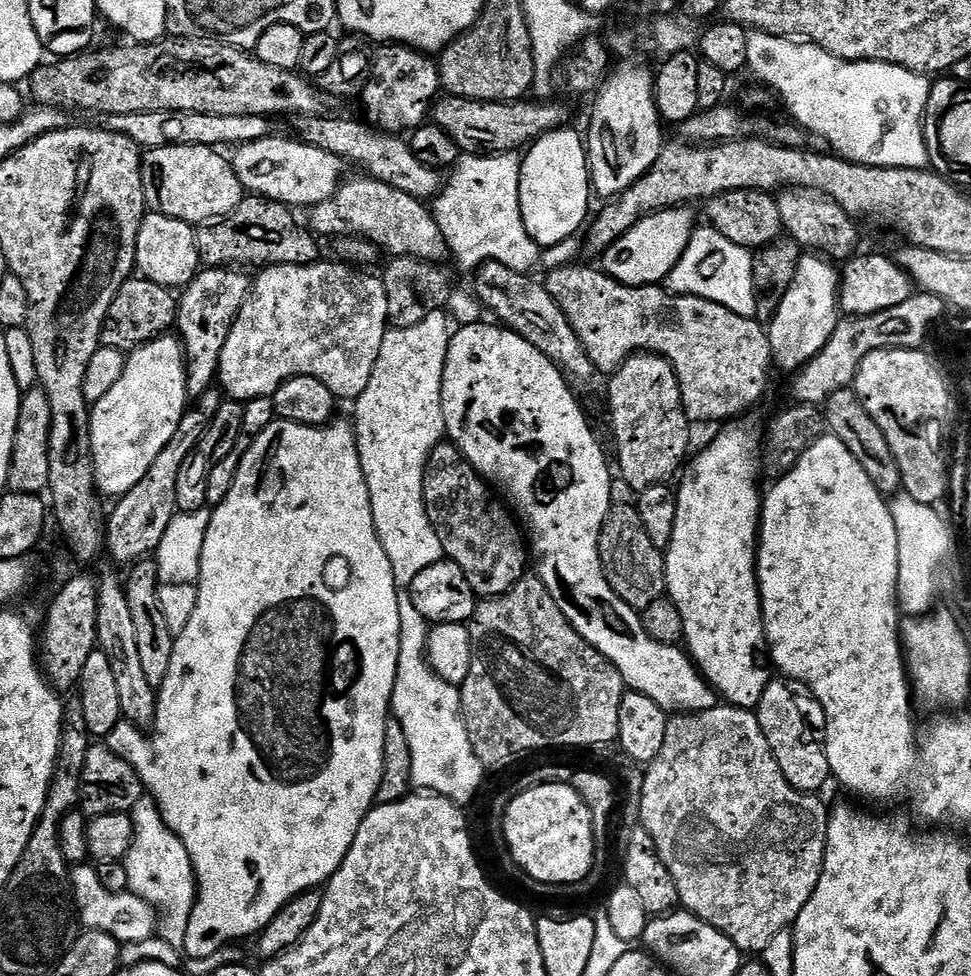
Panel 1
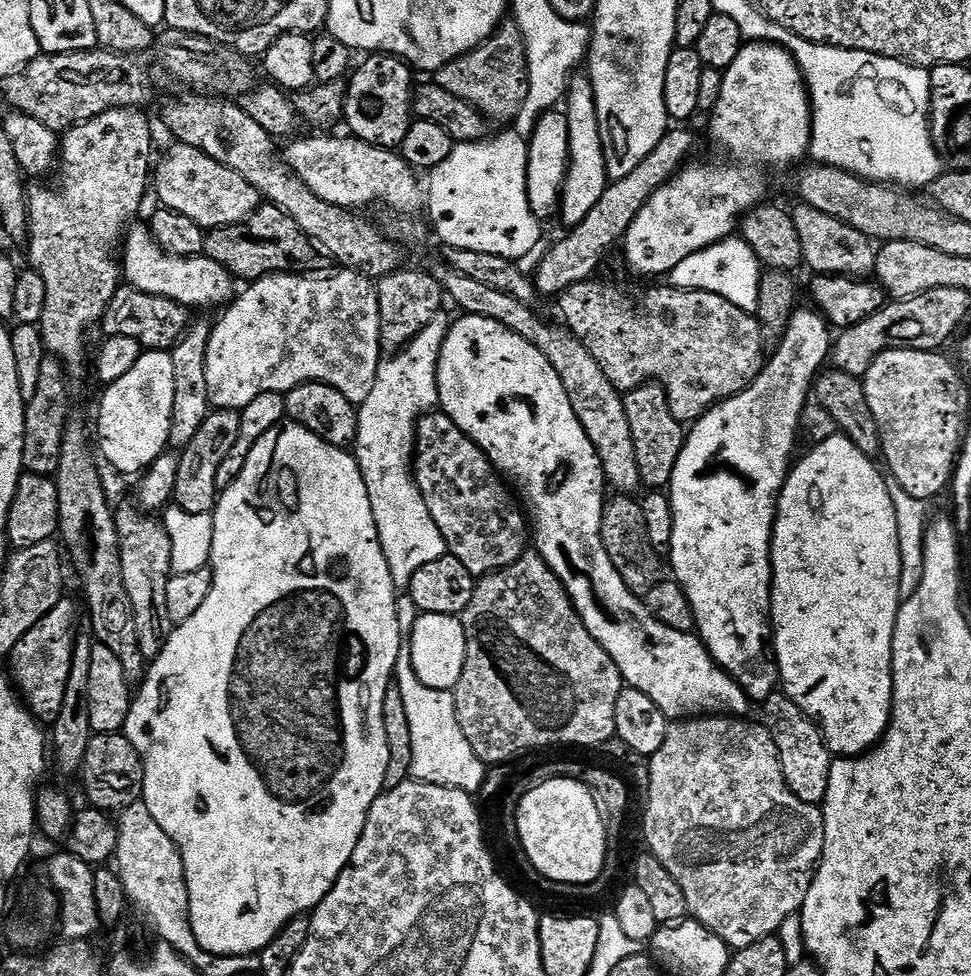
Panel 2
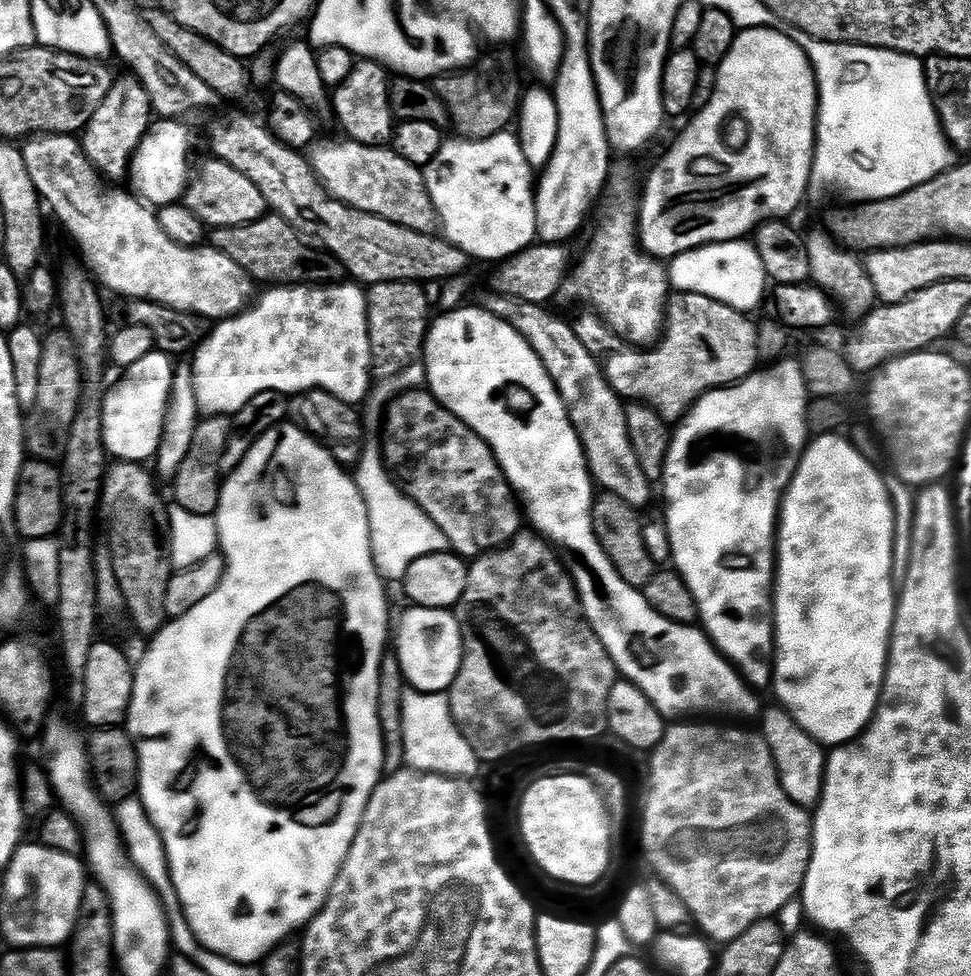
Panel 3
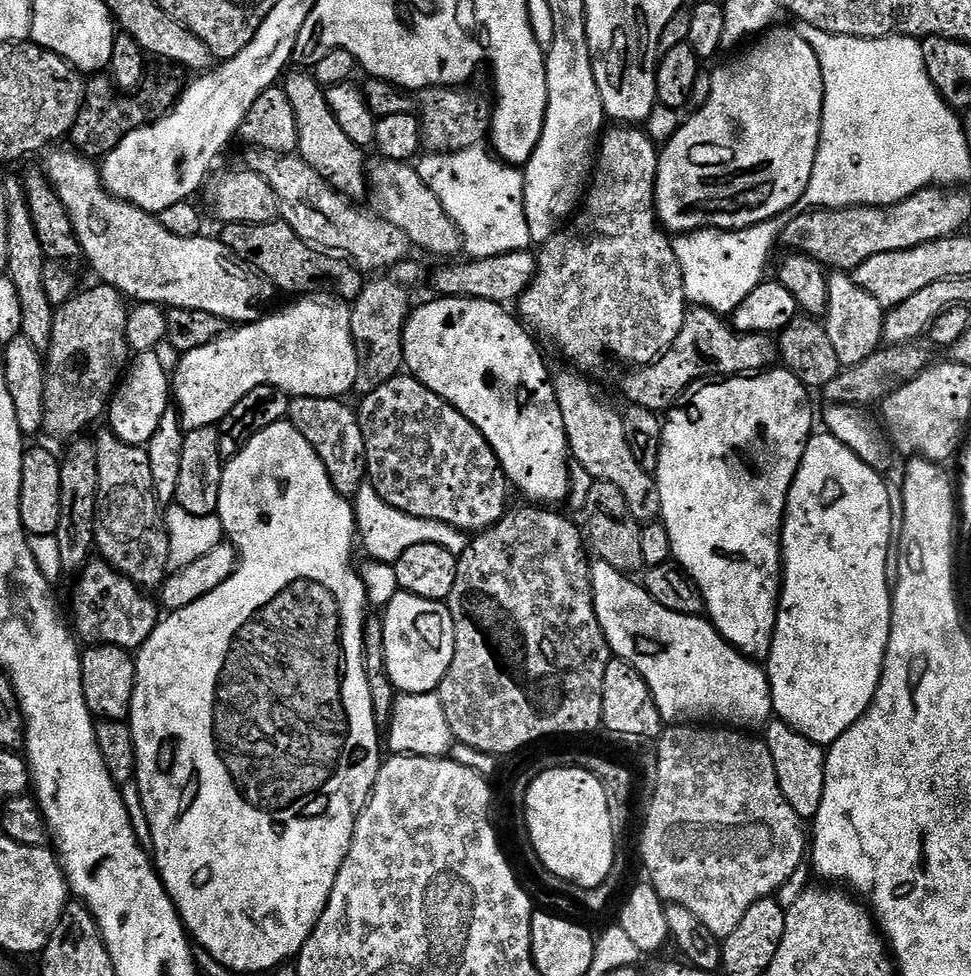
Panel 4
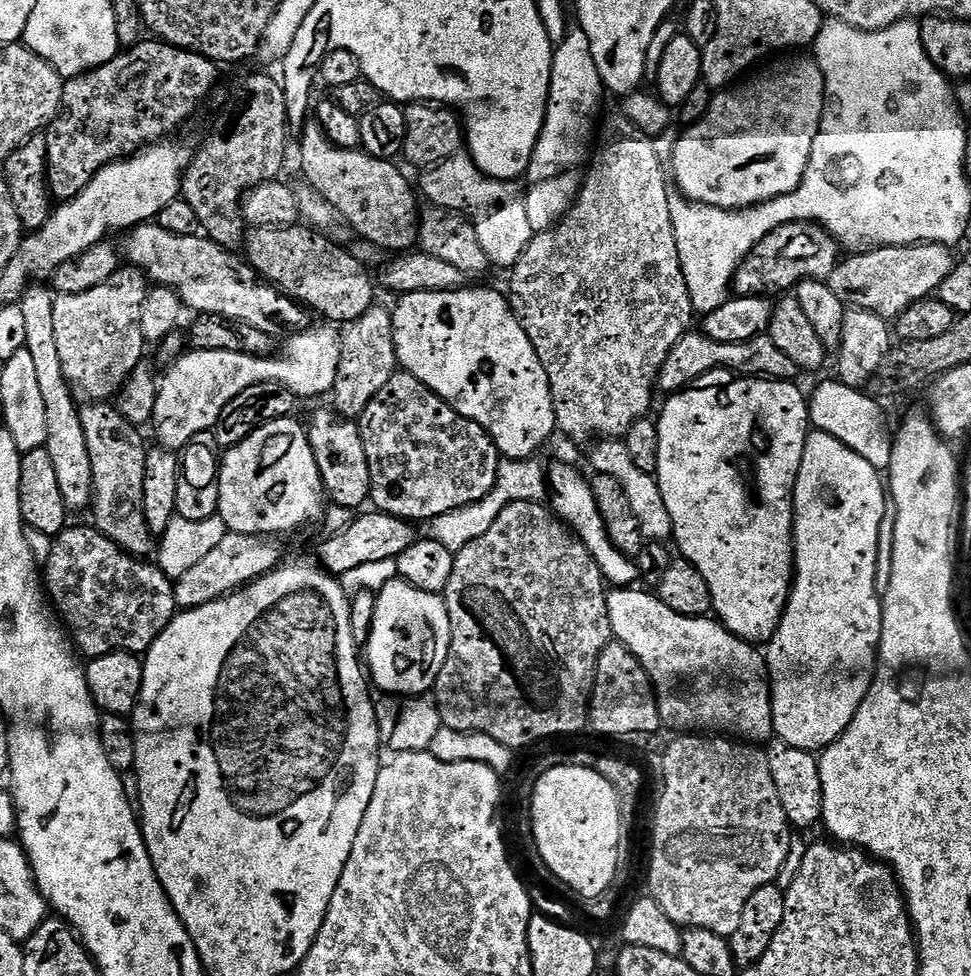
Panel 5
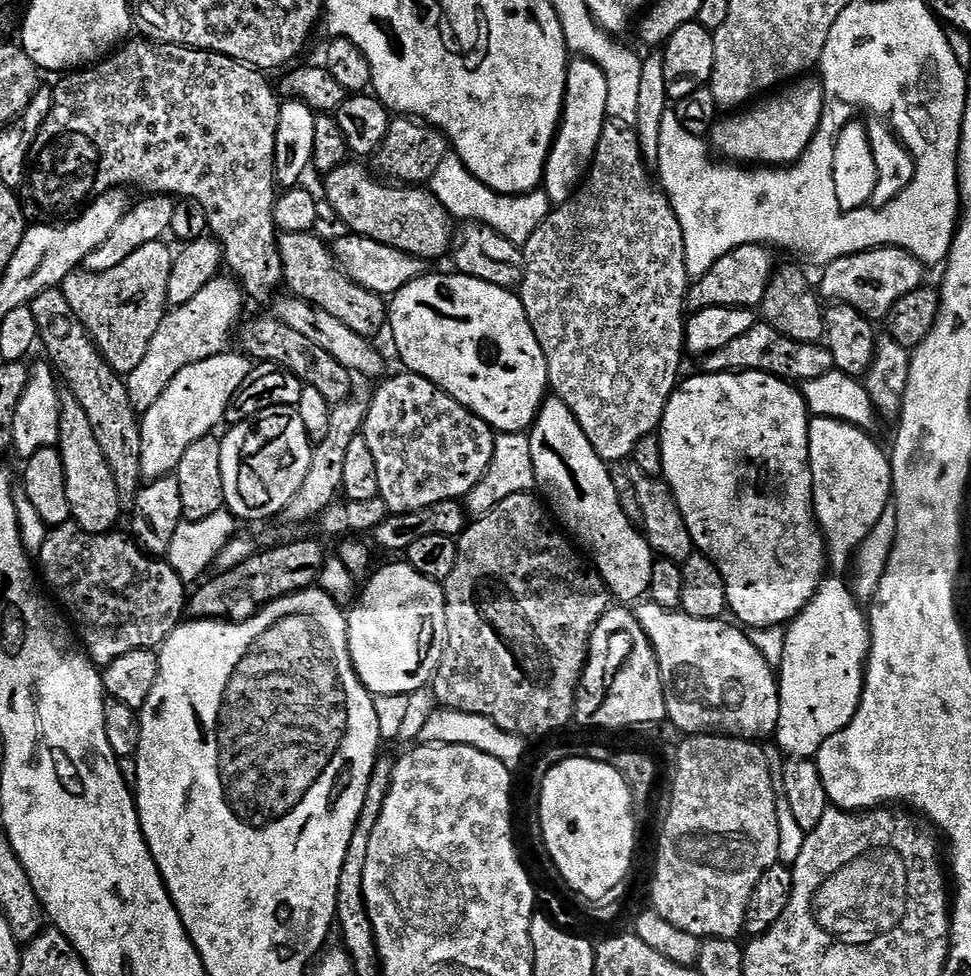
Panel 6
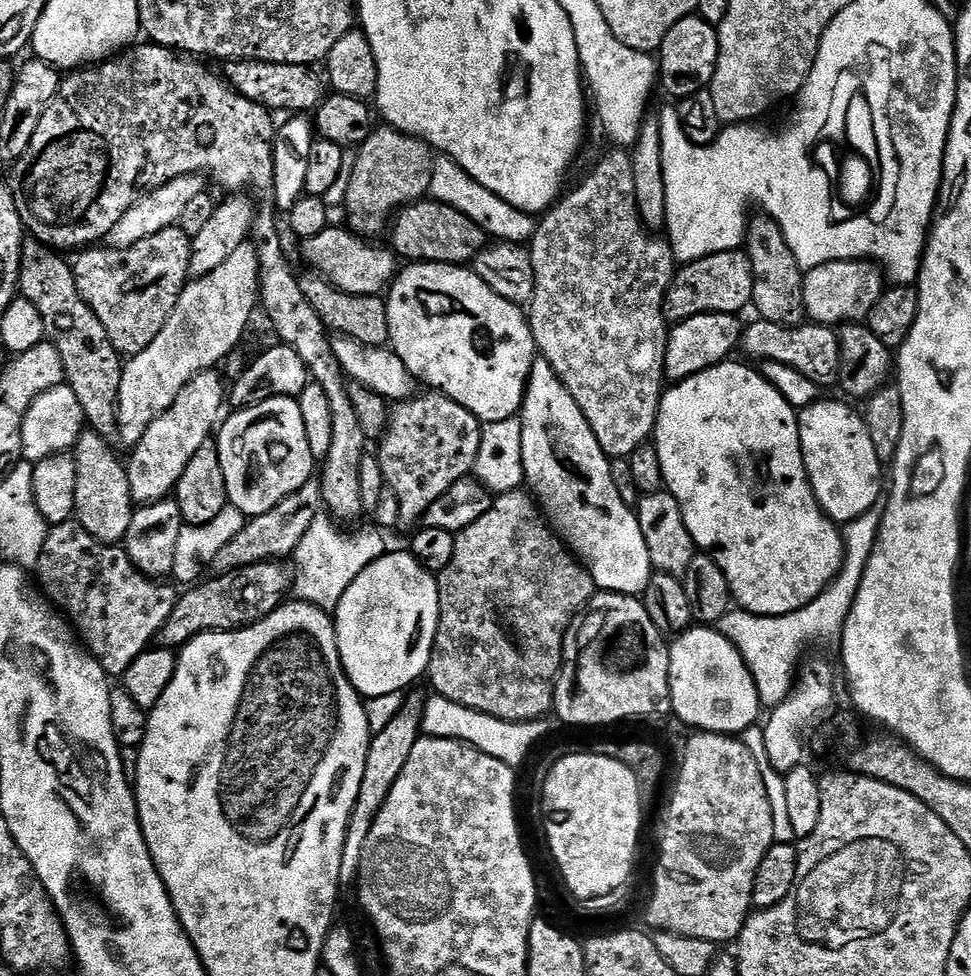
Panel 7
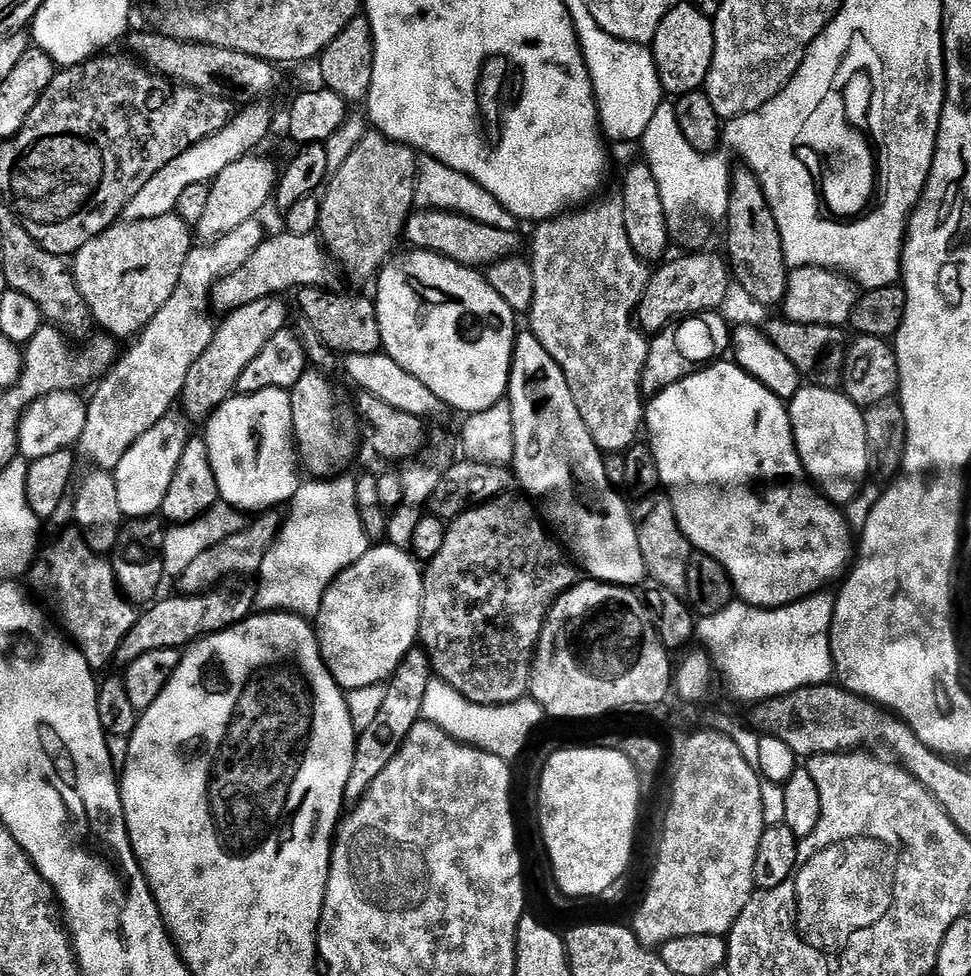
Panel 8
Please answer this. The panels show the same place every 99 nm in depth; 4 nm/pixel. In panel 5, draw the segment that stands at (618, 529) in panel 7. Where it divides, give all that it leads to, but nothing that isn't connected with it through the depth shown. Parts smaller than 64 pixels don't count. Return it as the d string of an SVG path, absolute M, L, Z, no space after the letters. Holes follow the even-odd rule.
M556 464L553 468L549 467L546 475L552 495L551 511L576 533L578 539L586 546L586 550L590 550L594 562L598 562L598 566L602 570L605 581L612 586L635 585L637 583L635 580L638 580L635 559L620 552L618 546L614 546L614 542L609 538L604 519L598 510L598 502L594 500L594 490L589 477L587 475L584 477L578 469L571 468L568 464Z

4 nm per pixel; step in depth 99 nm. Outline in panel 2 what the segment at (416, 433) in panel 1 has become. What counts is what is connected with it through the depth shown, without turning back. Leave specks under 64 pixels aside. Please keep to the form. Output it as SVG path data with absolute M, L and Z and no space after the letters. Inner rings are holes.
M437 312L411 342L399 352L381 359L370 395L366 402L358 405L356 414L354 455L366 482L366 494L370 494L380 545L386 554L392 580L400 590L407 589L414 574L418 574L426 562L434 562L446 552L442 534L434 518L430 518L430 510L426 510L426 502L409 468L414 460L416 423L440 402L436 371L442 342L450 327L450 316L446 312Z

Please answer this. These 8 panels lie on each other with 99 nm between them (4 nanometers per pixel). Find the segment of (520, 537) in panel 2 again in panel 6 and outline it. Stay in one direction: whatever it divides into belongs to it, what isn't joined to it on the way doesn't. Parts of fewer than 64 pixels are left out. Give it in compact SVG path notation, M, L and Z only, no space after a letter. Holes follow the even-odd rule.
M400 370L400 373L398 373L397 376L392 376L389 378L388 384L389 388L384 388L381 390L381 392L378 392L378 390L372 392L372 400L368 404L367 412L365 412L364 414L364 427L362 429L363 438L367 446L369 446L370 455L372 458L374 458L374 467L377 470L377 490L379 492L379 499L383 500L384 505L388 507L389 513L395 514L398 512L413 512L414 510L422 510L426 506L434 506L438 502L446 502L447 500L459 501L461 498L467 497L468 493L475 490L475 488L478 486L478 482L480 481L481 477L484 476L486 470L488 469L490 458L492 457L492 442L494 439L493 429L489 426L488 423L486 423L485 420L475 416L473 412L469 410L469 408L459 404L456 399L454 399L450 394L446 394L445 392L443 392L443 390L441 390L437 384L430 383L430 381L428 381L425 376L419 376L417 372Z

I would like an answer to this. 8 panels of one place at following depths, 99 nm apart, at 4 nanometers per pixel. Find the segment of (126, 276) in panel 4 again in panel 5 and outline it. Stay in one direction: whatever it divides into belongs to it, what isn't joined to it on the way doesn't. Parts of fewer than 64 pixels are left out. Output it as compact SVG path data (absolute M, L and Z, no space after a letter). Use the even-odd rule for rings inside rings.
M149 222L139 225L127 233L128 236L128 260L129 265L135 266L148 277L153 285L172 288L184 302L185 309L196 314L209 316L225 316L248 323L258 329L271 329L271 324L288 326L292 329L307 329L311 322L311 315L301 307L282 295L272 285L262 282L261 277L256 275L251 264L243 259L235 260L229 249L218 246L213 240L203 235L179 236L170 234L160 228L159 223Z

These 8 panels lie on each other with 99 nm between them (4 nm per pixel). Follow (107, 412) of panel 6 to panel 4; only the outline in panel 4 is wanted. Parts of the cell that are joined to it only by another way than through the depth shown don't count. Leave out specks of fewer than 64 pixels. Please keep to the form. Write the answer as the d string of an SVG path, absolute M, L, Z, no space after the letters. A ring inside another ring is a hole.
M110 430L95 433L94 439L98 450L96 548L99 555L140 588L159 589L170 572L170 538L160 499L154 494L147 447L122 442Z

